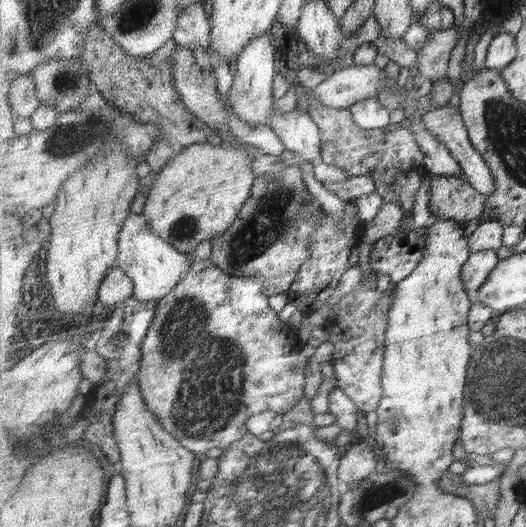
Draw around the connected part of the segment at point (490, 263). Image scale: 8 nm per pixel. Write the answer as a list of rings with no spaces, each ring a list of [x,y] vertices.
[[[496,249],[478,251],[470,254],[468,261],[462,268],[462,279],[465,290],[469,292],[470,301],[479,301],[479,289],[486,283],[490,273],[496,269],[501,259],[498,259]]]

